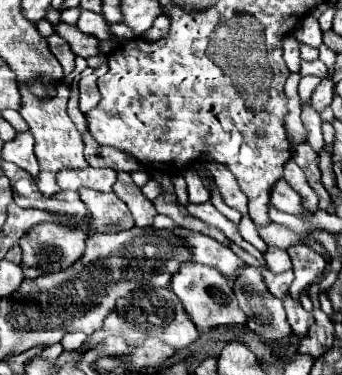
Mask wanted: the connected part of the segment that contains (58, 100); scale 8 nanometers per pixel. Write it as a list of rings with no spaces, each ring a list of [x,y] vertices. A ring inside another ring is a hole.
[[[34,77],[32,81],[26,81],[20,85],[20,93],[22,93],[22,109],[20,115],[26,119],[30,133],[34,135],[34,153],[38,157],[40,163],[40,173],[38,173],[38,189],[50,197],[54,193],[60,191],[60,187],[56,185],[54,175],[62,169],[62,167],[72,167],[72,169],[82,169],[88,167],[88,161],[84,157],[84,141],[76,129],[76,125],[70,121],[68,113],[66,113],[66,103],[70,97],[70,89],[64,81],[56,81],[56,83],[44,83],[40,77]],[[48,89],[56,89],[54,97],[48,97]]]

